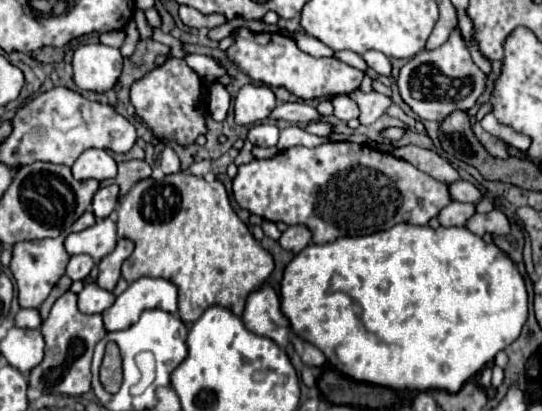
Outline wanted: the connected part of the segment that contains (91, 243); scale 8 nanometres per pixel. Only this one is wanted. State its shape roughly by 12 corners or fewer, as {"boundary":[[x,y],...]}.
{"boundary":[[106,217],[66,237],[68,255],[100,261],[116,245],[116,223]]}

